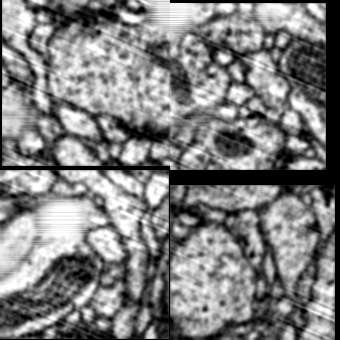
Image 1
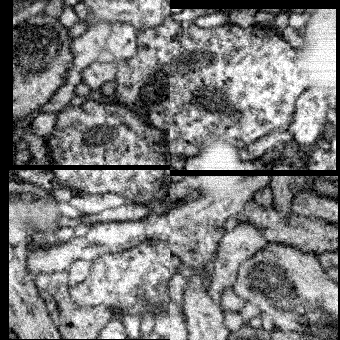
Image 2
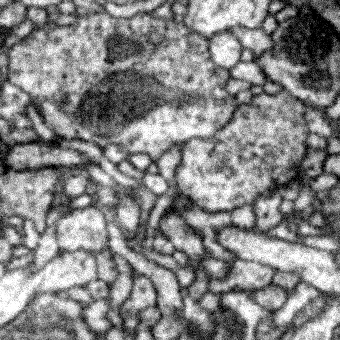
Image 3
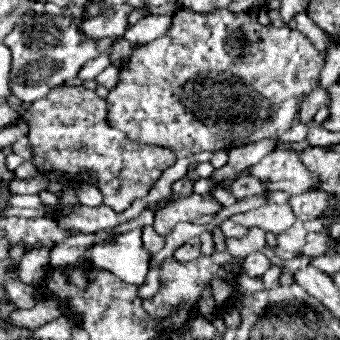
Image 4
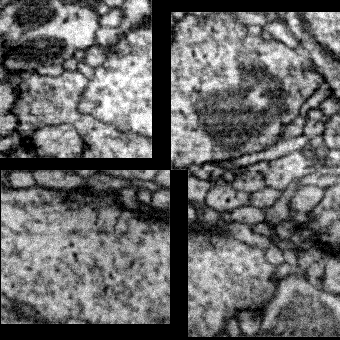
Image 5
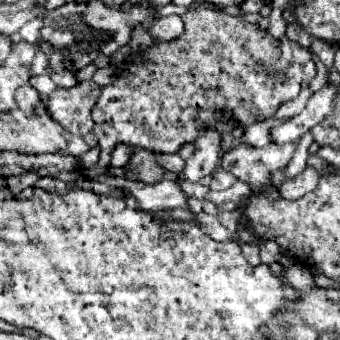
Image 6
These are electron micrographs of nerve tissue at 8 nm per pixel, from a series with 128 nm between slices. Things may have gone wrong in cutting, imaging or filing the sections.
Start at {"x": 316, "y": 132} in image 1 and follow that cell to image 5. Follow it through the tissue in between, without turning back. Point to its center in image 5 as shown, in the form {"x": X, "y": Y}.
{"x": 43, "y": 31}

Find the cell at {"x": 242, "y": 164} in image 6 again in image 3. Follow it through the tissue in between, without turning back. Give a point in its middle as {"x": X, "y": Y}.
{"x": 28, "y": 195}

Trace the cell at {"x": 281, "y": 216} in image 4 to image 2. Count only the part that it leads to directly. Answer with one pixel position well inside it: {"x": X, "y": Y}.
{"x": 235, "y": 247}

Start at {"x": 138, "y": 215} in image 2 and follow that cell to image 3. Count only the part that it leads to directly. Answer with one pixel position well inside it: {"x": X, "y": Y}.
{"x": 328, "y": 243}

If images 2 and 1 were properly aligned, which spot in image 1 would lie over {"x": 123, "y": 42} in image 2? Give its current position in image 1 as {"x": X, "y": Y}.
{"x": 215, "y": 50}

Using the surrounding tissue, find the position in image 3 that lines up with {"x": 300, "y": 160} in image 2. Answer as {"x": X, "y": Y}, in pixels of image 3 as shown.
{"x": 35, "y": 152}

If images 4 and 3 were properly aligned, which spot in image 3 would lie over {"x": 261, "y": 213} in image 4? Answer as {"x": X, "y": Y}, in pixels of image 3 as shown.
{"x": 78, "y": 213}

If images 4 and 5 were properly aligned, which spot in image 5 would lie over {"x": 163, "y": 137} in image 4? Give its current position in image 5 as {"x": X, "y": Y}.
{"x": 145, "y": 125}

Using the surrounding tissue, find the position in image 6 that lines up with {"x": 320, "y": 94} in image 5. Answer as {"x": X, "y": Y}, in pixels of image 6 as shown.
{"x": 320, "y": 82}

